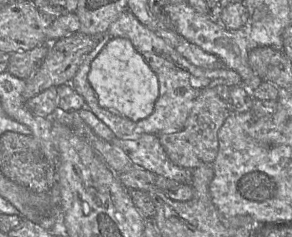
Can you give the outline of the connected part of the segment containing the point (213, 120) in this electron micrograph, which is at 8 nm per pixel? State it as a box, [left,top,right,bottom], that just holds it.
[158,88,233,169]

